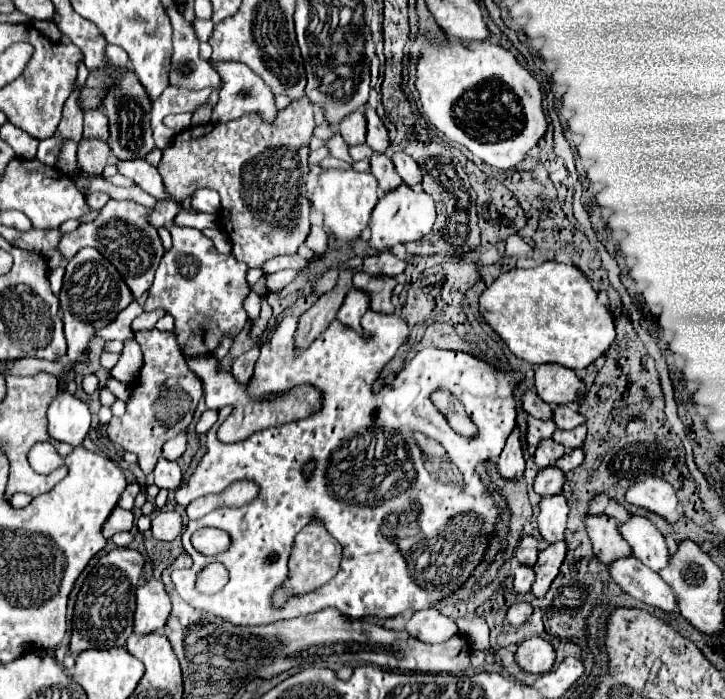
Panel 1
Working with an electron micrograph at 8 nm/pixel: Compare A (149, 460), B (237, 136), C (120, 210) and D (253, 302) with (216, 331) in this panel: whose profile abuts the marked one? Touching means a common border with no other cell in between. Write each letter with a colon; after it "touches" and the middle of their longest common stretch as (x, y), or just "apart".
A: touches (178, 346)
B: touches (239, 260)
C: touches (155, 271)
D: touches (244, 307)

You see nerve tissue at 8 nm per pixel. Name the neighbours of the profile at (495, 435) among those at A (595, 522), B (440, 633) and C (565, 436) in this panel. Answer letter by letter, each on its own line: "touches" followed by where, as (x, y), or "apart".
A: apart
B: touches (424, 608)
C: apart

